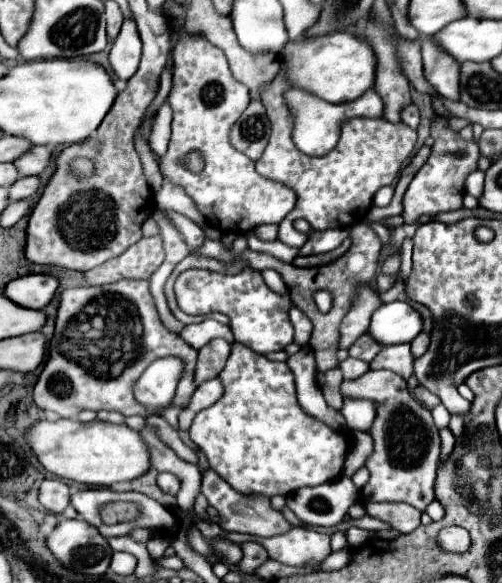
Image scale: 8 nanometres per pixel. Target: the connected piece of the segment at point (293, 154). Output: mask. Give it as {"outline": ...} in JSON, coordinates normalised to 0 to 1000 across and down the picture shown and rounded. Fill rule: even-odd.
{"outline":[[[556,123],[552,134],[524,154],[524,182],[532,185],[532,199],[540,206],[540,237],[508,285],[520,302],[548,305],[592,329],[588,357],[556,384],[556,412],[572,422],[600,425],[612,412],[612,401],[592,398],[584,381],[604,374],[624,395],[695,391],[699,384],[715,384],[727,374],[727,350],[731,360],[739,360],[743,333],[787,309],[799,281],[823,261],[831,226],[803,209],[779,213],[767,202],[703,202],[683,213],[675,247],[655,264],[631,271],[600,264],[580,240],[584,206],[568,202],[568,192],[576,189],[564,175],[564,158],[572,151],[572,137]]]}

